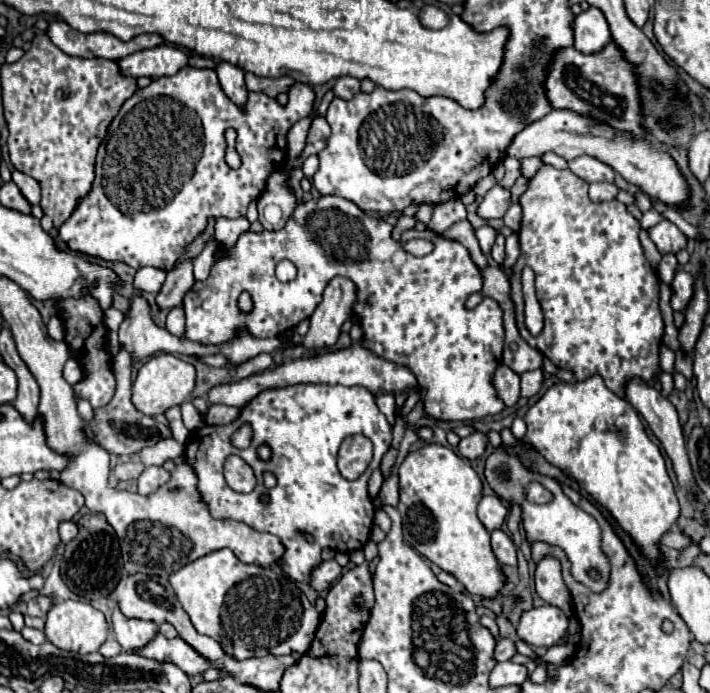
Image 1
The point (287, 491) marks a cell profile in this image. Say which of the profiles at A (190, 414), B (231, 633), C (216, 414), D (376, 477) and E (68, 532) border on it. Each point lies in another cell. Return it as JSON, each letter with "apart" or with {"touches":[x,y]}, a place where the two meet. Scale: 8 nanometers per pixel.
{"A":{"touches":[197,428]},"B":{"touches":[286,573]},"C":{"touches":[227,424]},"D":{"touches":[367,483]},"E":"apart"}

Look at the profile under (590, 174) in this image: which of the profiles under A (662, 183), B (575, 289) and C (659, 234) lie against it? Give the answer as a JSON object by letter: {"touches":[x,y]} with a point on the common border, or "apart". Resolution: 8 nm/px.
{"A":{"touches":[597,159]},"B":{"touches":[577,175]},"C":"apart"}

